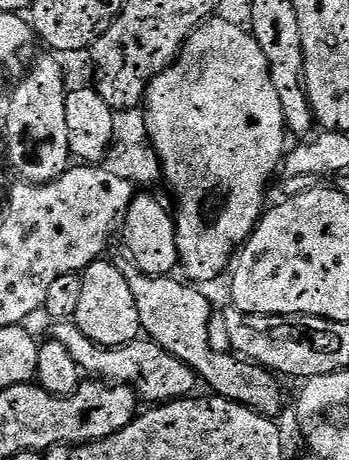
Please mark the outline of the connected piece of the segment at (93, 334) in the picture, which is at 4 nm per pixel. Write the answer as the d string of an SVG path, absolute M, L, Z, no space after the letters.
M107 258L94 260L83 269L79 280L79 296L73 309L73 323L76 328L84 329L87 339L101 348L120 348L140 335L139 315L133 294L129 294L129 279Z

